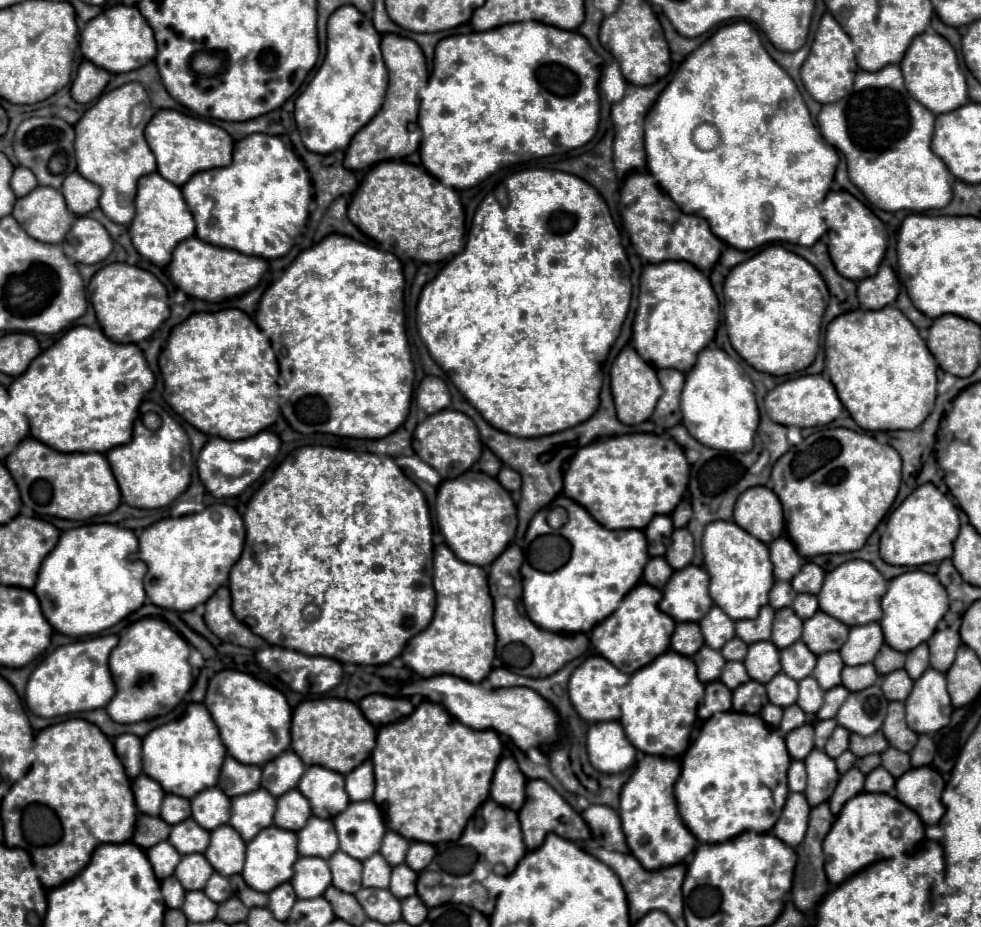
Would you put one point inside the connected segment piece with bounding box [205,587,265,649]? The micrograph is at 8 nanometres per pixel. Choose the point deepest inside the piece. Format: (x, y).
(218, 615)

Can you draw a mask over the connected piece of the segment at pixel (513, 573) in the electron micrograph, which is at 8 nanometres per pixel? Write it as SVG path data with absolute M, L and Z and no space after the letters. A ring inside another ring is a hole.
M511 543L493 563L489 571L489 589L495 605L495 633L499 647L505 647L509 643L523 643L531 649L531 663L525 669L519 669L525 677L549 677L557 673L565 663L573 661L575 657L583 655L589 647L589 637L585 633L551 633L541 631L525 613L521 603L521 573L519 569L524 562L524 554L515 543Z

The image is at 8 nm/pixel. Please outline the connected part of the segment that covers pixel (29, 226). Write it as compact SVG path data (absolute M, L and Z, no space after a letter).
M37 187L29 195L17 199L13 217L29 237L53 245L63 241L67 229L71 229L75 221L75 215L67 209L61 191L51 187Z

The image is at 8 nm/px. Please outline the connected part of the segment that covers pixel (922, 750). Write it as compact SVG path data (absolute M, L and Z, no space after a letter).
M919 735L919 743L911 751L911 765L913 767L931 765L933 763L933 755L935 755L935 743L933 743L933 739L929 735Z

